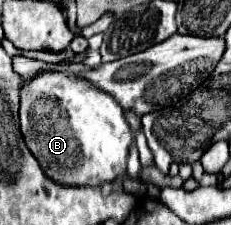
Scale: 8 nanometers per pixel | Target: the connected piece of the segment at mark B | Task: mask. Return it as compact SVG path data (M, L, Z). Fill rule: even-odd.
M42 71L34 79L22 83L20 91L20 131L32 155L44 173L62 185L100 185L114 181L126 171L128 149L134 141L132 129L124 119L124 109L102 89L94 89L90 81L68 71Z

